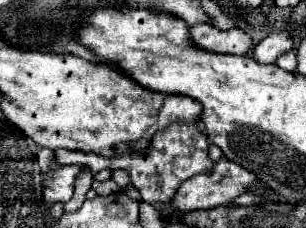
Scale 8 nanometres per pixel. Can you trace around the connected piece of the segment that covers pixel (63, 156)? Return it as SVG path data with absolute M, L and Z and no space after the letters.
M169 124L167 128L159 130L147 150L143 152L131 152L131 154L123 154L123 156L115 156L115 158L103 158L97 154L83 154L83 152L67 152L67 150L55 150L55 158L61 164L85 164L93 170L93 174L101 172L101 170L125 170L133 182L133 186L139 190L141 198L149 204L153 204L157 210L165 210L169 200L173 198L175 190L179 188L179 184L191 176L203 174L213 170L211 158L209 158L209 142L207 136L201 128L197 128L195 124Z

